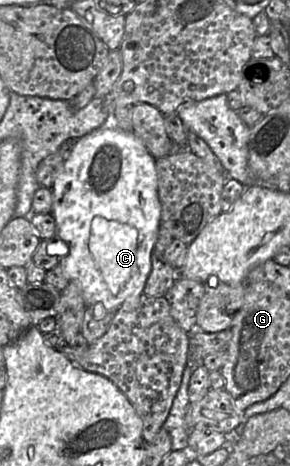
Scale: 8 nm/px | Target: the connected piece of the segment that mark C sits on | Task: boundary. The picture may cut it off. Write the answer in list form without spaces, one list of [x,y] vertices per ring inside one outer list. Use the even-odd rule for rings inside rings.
[[[101,127],[77,140],[70,153],[66,156],[64,167],[54,181],[51,190],[53,193],[52,215],[57,225],[56,237],[68,246],[68,253],[62,258],[58,266],[62,268],[69,282],[75,283],[79,287],[85,307],[91,307],[100,303],[108,312],[134,309],[143,293],[151,271],[151,255],[158,239],[158,231],[161,224],[161,204],[158,197],[156,159],[149,153],[143,141],[133,131],[125,132],[116,128]]]

